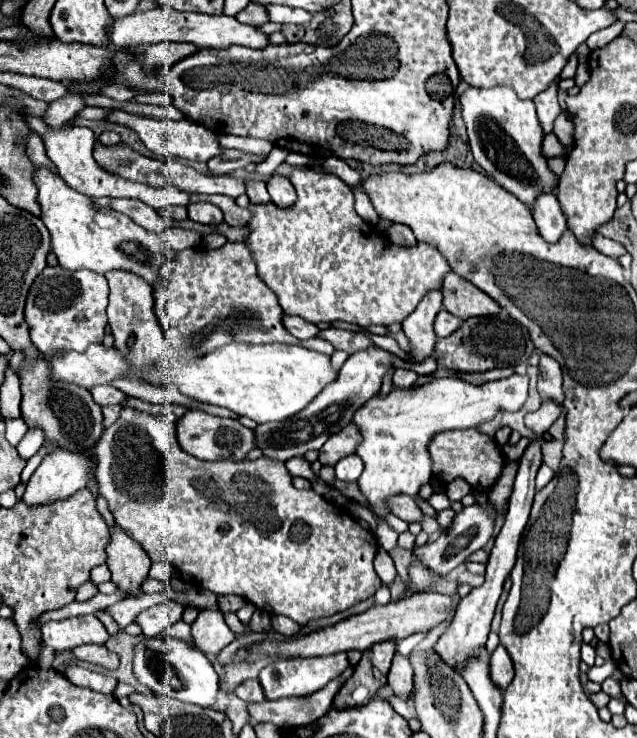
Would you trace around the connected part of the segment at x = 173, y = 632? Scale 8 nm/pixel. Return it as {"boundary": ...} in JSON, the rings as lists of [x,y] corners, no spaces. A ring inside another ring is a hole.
{"boundary":[[[180,620],[180,622],[177,622],[176,624],[174,624],[171,627],[170,631],[167,631],[167,633],[171,637],[180,638],[194,646],[194,641],[191,636],[190,630],[191,630],[190,625],[184,622],[183,620]]]}

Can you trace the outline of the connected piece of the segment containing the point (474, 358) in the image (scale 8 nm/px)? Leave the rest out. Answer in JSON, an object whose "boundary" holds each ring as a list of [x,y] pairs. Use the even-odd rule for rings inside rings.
{"boundary":[[[506,312],[486,318],[470,318],[462,322],[456,334],[442,338],[436,342],[434,356],[444,368],[452,368],[458,372],[486,372],[492,368],[506,368],[516,364],[528,364],[530,354],[534,352],[534,344],[524,326],[512,320]]]}

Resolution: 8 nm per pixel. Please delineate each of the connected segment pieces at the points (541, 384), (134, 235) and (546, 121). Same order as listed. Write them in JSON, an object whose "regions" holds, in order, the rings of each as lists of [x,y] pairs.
{"regions":[[[[540,354],[540,378],[538,378],[538,394],[542,402],[554,400],[556,404],[564,402],[564,390],[562,390],[562,370],[556,360],[550,356]]],[[[46,168],[36,170],[38,186],[38,204],[42,206],[42,222],[46,224],[52,238],[52,252],[58,256],[60,266],[66,270],[92,270],[106,274],[108,270],[128,270],[144,276],[150,286],[160,280],[160,264],[172,258],[172,248],[162,242],[156,232],[148,232],[138,226],[126,214],[114,210],[94,210],[92,200],[64,184],[58,174],[52,174]]],[[[550,84],[548,90],[544,90],[544,94],[536,96],[534,98],[534,104],[538,108],[538,120],[540,120],[540,126],[544,128],[544,134],[550,134],[552,132],[552,126],[554,126],[554,120],[560,116],[560,104],[556,100],[556,92],[558,92],[558,84]]]]}

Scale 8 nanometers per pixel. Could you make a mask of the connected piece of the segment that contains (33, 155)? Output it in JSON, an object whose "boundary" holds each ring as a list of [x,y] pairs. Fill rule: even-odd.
{"boundary":[[[32,132],[32,134],[28,136],[28,142],[26,142],[26,152],[28,152],[30,160],[32,160],[36,166],[40,166],[42,162],[50,162],[50,160],[46,158],[44,146],[40,144],[40,138],[36,136],[36,132]]]}

